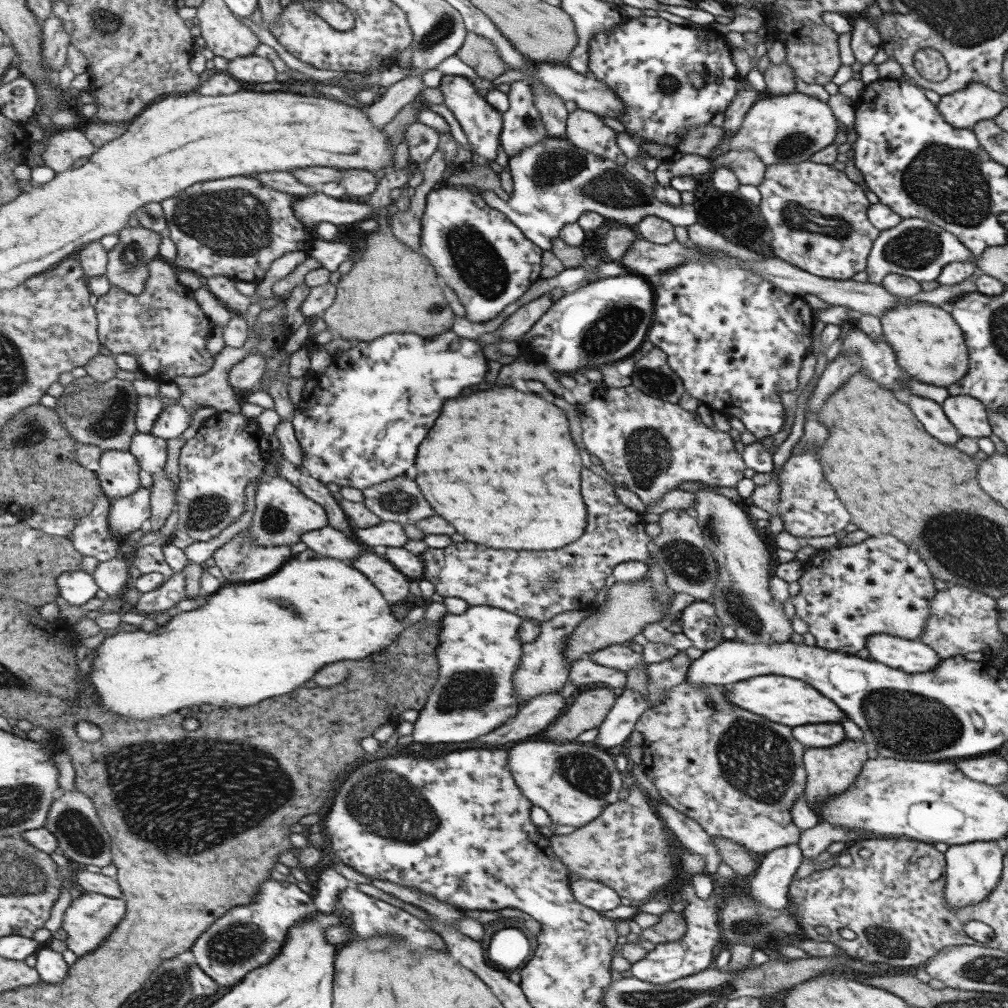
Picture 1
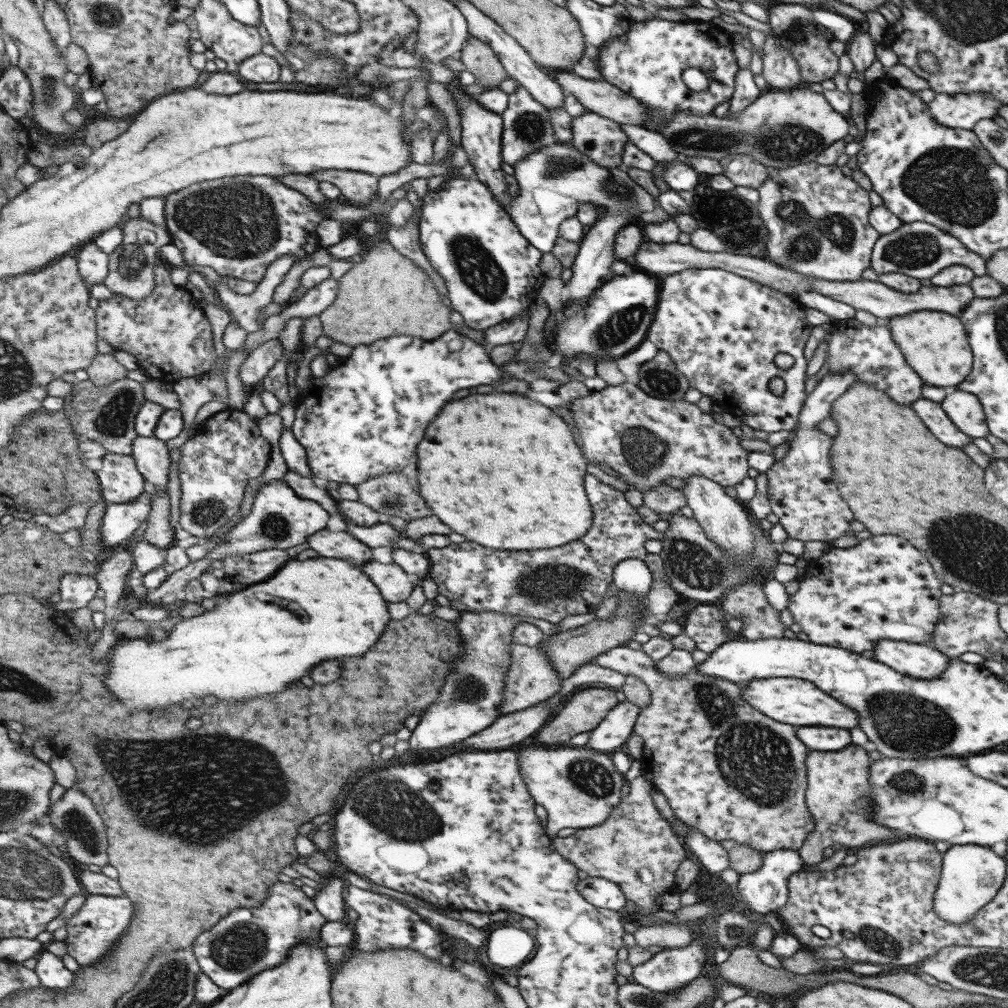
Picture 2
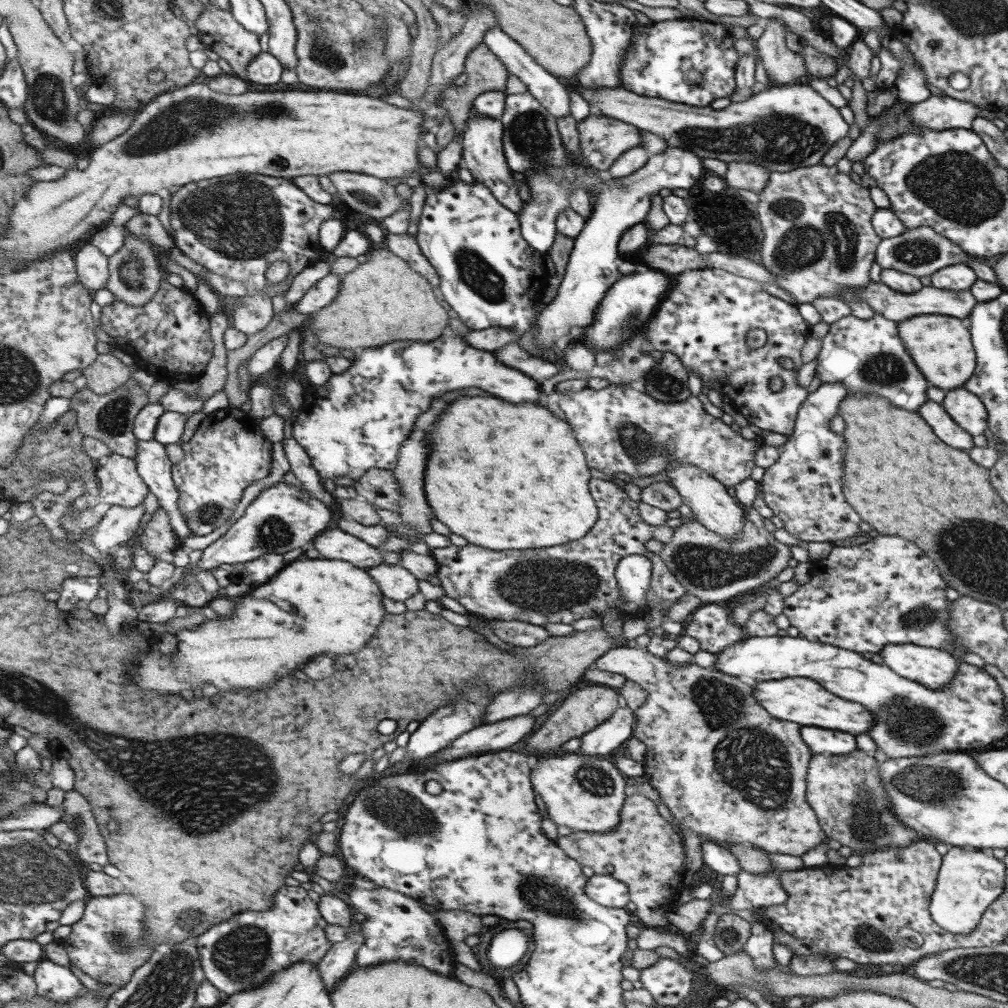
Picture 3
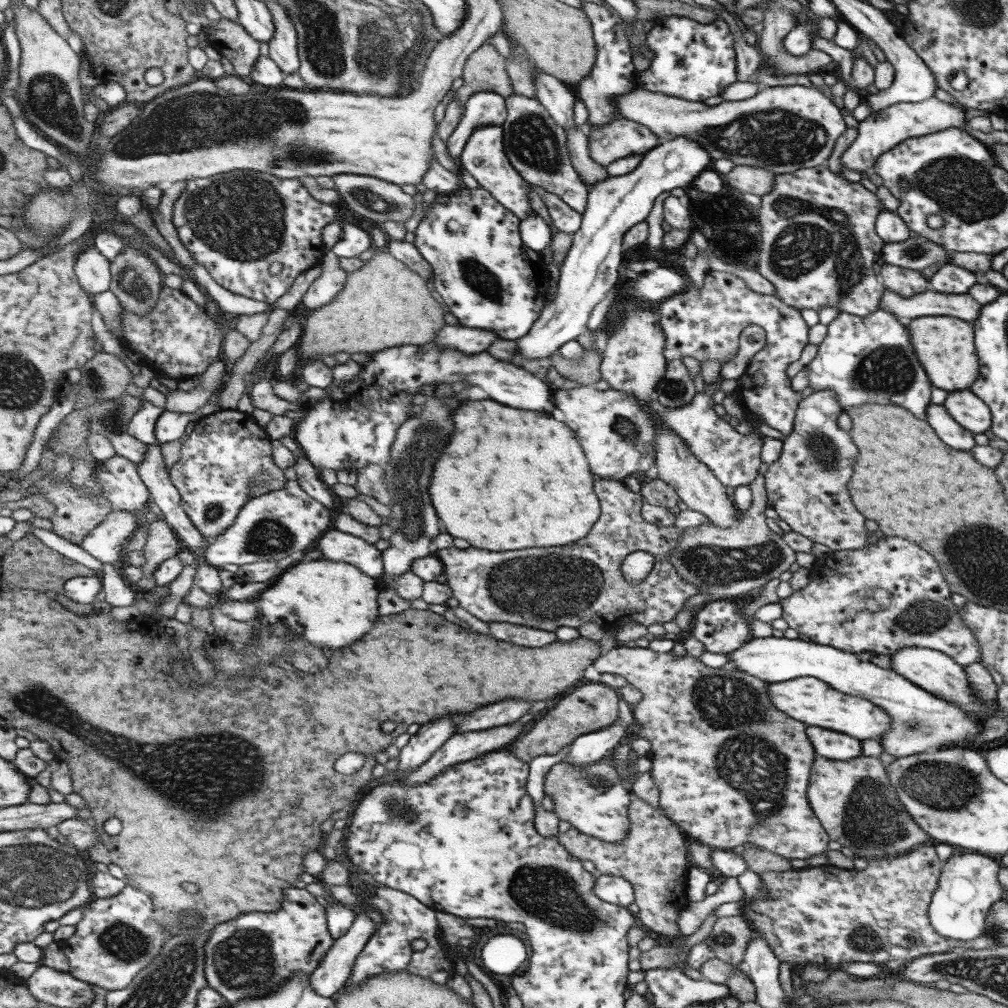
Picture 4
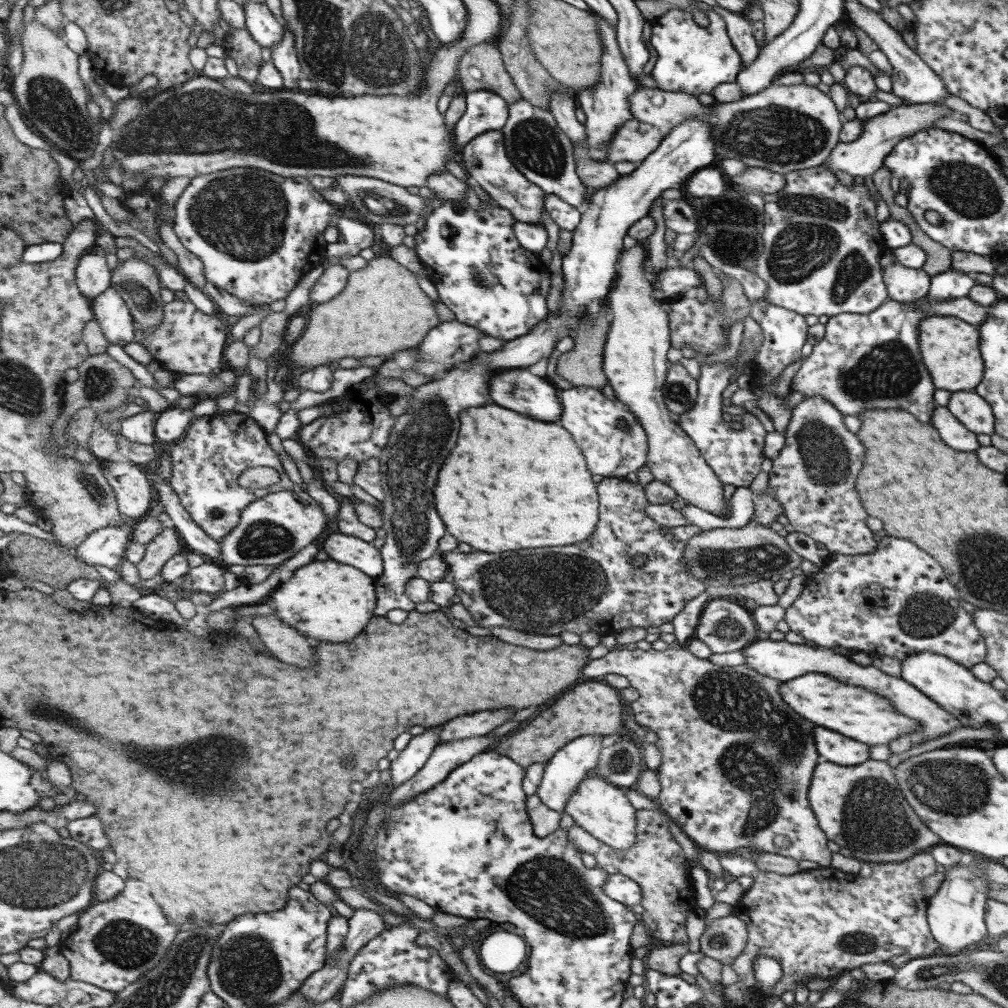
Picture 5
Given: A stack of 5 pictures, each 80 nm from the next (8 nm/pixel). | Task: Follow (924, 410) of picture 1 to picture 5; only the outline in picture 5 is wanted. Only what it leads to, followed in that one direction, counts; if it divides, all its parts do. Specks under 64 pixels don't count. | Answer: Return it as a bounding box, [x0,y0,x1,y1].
[931,407,979,452]

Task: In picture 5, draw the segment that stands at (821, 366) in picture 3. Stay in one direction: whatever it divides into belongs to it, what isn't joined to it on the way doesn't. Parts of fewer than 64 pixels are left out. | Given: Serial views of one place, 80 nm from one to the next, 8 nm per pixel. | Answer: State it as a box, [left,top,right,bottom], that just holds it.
[789,269,977,424]

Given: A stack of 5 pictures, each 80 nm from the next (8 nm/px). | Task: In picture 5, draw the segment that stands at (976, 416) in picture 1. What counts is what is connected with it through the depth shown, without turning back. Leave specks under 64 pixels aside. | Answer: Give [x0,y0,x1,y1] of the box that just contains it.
[945,390,994,435]

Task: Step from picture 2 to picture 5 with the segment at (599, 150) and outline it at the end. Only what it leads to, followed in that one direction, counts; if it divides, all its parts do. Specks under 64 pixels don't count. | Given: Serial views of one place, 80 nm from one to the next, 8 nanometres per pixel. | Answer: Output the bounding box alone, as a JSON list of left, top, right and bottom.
[600,118,663,164]

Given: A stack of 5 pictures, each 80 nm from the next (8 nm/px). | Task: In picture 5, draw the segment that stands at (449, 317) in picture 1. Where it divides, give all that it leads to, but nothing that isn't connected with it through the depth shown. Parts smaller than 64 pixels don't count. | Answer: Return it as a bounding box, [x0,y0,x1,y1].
[288,252,443,374]

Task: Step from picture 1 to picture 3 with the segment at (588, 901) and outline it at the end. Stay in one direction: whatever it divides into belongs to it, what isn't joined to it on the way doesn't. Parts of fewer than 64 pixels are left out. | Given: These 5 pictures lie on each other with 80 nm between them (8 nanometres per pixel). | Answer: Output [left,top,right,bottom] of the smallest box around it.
[585,875,629,908]

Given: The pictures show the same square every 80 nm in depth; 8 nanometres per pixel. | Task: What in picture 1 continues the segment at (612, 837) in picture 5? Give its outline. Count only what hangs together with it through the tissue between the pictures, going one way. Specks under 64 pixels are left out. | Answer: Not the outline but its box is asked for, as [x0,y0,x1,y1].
[508,741,623,835]

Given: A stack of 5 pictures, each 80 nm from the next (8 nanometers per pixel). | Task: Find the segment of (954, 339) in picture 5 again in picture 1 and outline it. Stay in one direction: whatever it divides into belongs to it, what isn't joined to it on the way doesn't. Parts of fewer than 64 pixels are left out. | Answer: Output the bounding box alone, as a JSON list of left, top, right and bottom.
[878,301,967,387]

